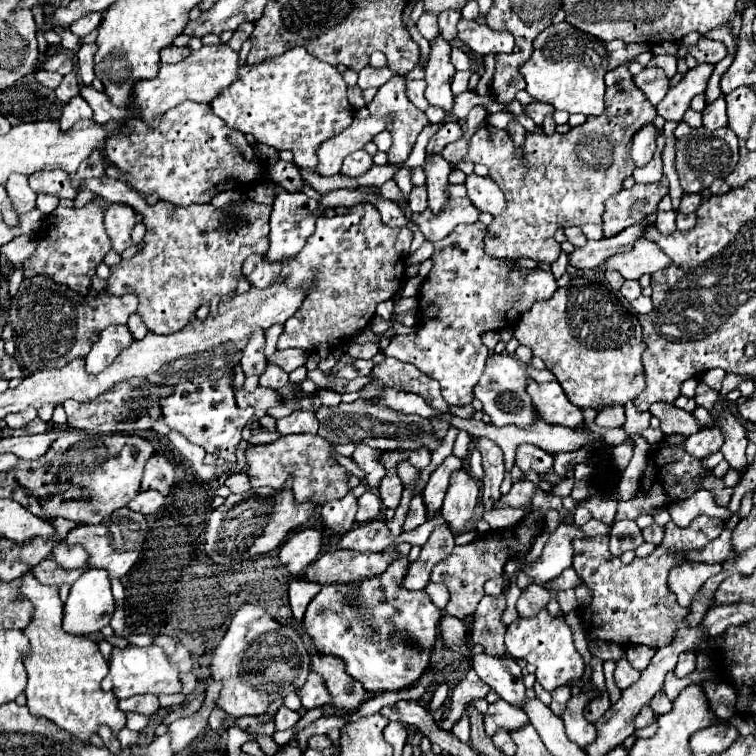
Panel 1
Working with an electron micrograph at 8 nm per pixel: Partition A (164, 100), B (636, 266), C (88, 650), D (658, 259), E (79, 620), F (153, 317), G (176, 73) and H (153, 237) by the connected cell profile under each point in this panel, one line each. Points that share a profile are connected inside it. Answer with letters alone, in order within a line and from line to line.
A G
B D
C
E
F H

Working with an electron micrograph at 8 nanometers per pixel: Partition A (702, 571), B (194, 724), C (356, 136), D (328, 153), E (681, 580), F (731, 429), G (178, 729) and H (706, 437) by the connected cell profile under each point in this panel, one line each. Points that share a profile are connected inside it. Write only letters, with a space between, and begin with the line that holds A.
A E
B G
C D
F
H

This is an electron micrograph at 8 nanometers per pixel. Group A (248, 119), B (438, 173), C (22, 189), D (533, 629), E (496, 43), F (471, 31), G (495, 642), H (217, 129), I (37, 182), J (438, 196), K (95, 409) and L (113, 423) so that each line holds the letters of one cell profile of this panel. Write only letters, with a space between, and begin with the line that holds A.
A
B J
C
D
E F
G
H
I
K L

